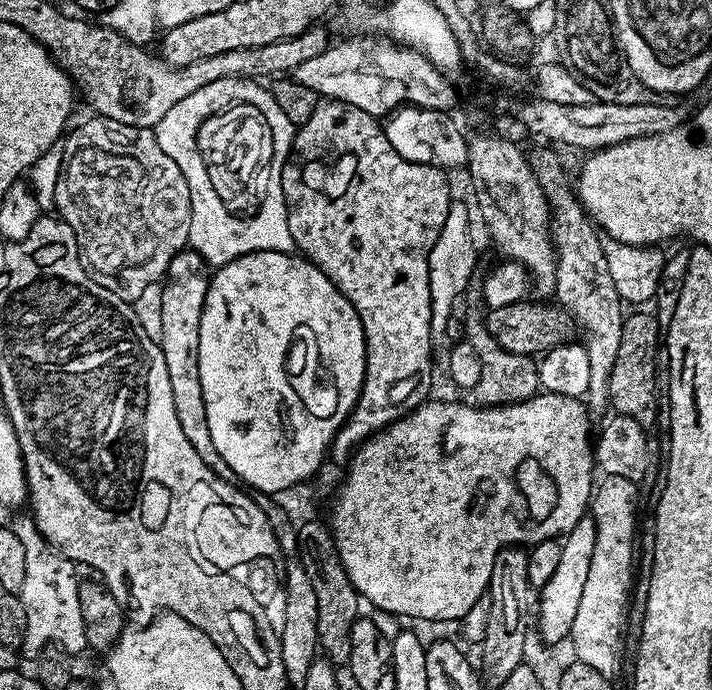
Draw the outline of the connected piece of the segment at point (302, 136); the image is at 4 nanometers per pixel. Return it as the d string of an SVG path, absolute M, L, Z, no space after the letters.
M325 99L317 103L314 114L305 124L299 125L296 130L296 140L292 143L292 151L288 154L286 170L282 174L279 192L284 195L286 210L288 211L288 225L292 235L292 243L307 259L312 261L344 297L354 306L354 310L360 315L360 321L364 327L364 341L366 342L366 370L364 371L364 385L360 391L360 397L348 416L348 421L340 427L338 434L332 439L330 449L331 459L336 459L340 466L347 465L352 459L352 453L364 443L368 437L374 435L377 430L388 427L389 424L400 420L415 408L420 407L429 399L428 391L432 388L432 339L430 338L430 250L434 242L438 242L438 234L442 234L442 226L446 226L446 218L453 207L451 194L448 192L448 176L438 167L429 164L416 164L400 157L394 147L386 138L381 121L377 117L366 114L366 110L358 110L358 106L350 106L341 100Z

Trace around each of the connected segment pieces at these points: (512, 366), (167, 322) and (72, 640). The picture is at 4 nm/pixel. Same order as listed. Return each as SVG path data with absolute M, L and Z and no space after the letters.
M477 293L467 295L470 304L464 312L466 342L479 360L479 380L472 389L473 401L481 407L496 407L502 404L516 404L537 395L540 390L540 371L537 361L531 356L516 356L513 352L502 351L493 341L486 325L486 314Z
M185 250L172 259L162 281L162 334L158 343L166 358L166 370L170 373L174 414L178 414L182 434L190 438L190 446L198 450L198 458L202 458L206 466L213 468L224 480L231 481L232 471L210 439L210 425L206 422L206 398L202 398L202 378L198 374L198 338L209 279L209 265L197 252Z
M47 551L29 559L25 581L18 594L26 613L26 630L20 651L30 662L35 661L44 648L51 644L58 645L71 656L78 656L88 648L85 622L78 603L80 578L76 576L77 565L60 553Z

